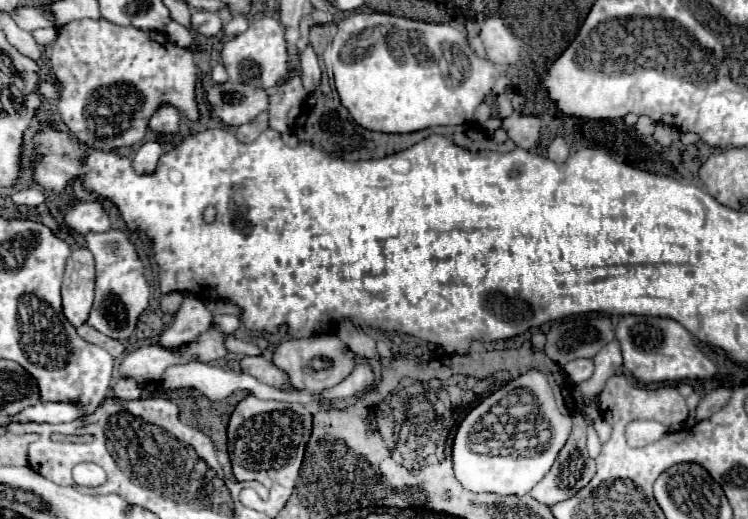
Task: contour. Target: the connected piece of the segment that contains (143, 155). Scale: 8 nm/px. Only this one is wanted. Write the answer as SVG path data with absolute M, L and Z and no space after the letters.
M145 142L133 156L133 170L137 174L153 174L161 154L163 154L163 148L159 142Z

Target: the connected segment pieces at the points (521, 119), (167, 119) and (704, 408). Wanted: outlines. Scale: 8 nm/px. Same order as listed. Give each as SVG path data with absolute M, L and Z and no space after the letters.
M513 112L507 120L503 120L503 130L509 134L515 146L523 150L531 150L539 142L541 124L535 116L523 116L519 112Z
M161 106L149 120L149 128L157 134L173 138L179 134L179 112L171 106Z
M717 388L717 390L711 390L709 394L703 396L701 404L697 406L697 418L699 420L705 420L709 418L711 414L719 412L731 398L731 390L729 388Z

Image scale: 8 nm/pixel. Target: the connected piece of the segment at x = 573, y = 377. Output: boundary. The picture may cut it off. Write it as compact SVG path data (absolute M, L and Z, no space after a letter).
M573 360L567 366L563 366L563 372L573 384L589 380L593 374L593 360Z

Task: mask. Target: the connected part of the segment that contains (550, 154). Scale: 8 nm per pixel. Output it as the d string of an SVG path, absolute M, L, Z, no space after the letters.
M555 138L547 148L547 158L557 162L557 164L563 164L567 160L567 156L569 156L569 148L567 148L565 140L563 138Z

